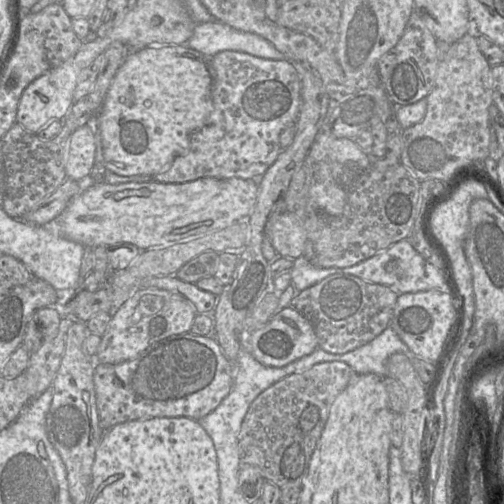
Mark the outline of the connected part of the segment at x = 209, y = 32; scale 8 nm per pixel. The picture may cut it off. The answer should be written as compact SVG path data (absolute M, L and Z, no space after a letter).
M217 21L196 24L187 46L206 56L231 50L259 58L281 60L281 52L263 37Z

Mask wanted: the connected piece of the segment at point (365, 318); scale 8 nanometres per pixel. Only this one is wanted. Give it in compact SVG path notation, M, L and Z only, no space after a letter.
M338 273L301 291L291 300L290 307L311 323L319 348L342 354L372 341L389 326L399 294L402 293L396 293L387 286Z

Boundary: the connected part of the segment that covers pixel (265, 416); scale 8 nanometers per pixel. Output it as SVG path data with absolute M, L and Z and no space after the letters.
M321 362L304 372L281 379L260 393L250 404L241 424L238 435L240 464L258 467L266 481L280 488L287 485L301 485L308 473L312 455L324 429L330 408L354 375L354 370L345 362Z

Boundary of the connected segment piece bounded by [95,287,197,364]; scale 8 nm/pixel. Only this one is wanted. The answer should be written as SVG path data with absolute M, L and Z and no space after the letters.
M149 287L139 289L112 314L95 355L96 363L119 364L138 356L154 342L172 335L188 333L197 311L179 294Z

